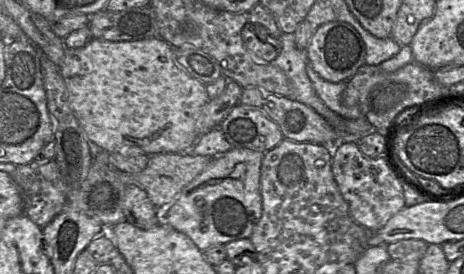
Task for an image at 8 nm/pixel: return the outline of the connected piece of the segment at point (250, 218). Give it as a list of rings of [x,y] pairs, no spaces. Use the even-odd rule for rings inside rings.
[[[232,147],[218,156],[212,156],[204,170],[188,183],[166,210],[164,222],[188,236],[202,251],[215,245],[249,238],[262,215],[260,170],[264,153],[247,148]]]

